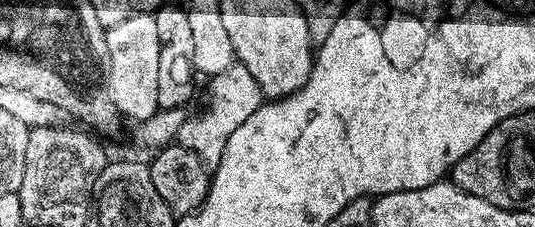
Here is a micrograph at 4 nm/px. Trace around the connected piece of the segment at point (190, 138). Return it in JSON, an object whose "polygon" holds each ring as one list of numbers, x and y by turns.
{"polygon":[[237,63,227,71,218,73,210,85,212,85,212,99,202,113,187,118,181,125,176,141,202,158,207,168,213,169,219,165,229,136,263,104,264,98,256,79,249,74,246,67]]}

